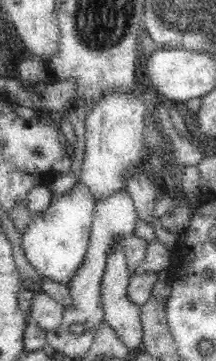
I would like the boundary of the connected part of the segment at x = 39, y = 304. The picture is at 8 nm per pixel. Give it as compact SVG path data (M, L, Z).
M36 291L27 321L35 323L47 334L58 330L64 317L64 308L48 294Z

